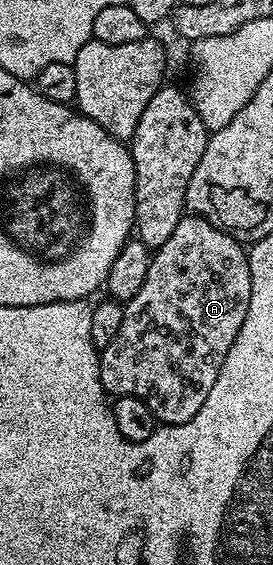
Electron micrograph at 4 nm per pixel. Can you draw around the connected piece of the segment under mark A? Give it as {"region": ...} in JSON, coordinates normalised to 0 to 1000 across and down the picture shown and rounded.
{"region":[[[703,377],[667,381],[656,398],[641,398],[641,412],[626,412],[626,421],[557,446],[538,490],[524,496],[509,519],[495,519],[495,526],[480,526],[480,533],[454,538],[451,575],[436,581],[436,589],[421,589],[421,604],[407,604],[407,611],[392,611],[366,623],[377,688],[414,703],[432,699],[509,703],[509,710],[524,710],[538,724],[553,724],[579,750],[630,752],[700,745],[700,738],[714,738],[714,731],[744,724],[744,710],[758,710],[758,696],[773,696],[773,681],[788,681],[788,667],[802,667],[802,653],[890,575],[890,561],[905,561],[905,540],[919,540],[919,476],[901,439],[799,396],[769,395],[733,381]]]}

